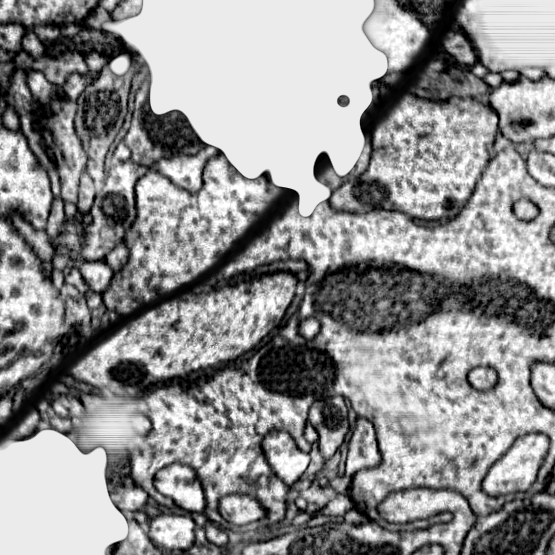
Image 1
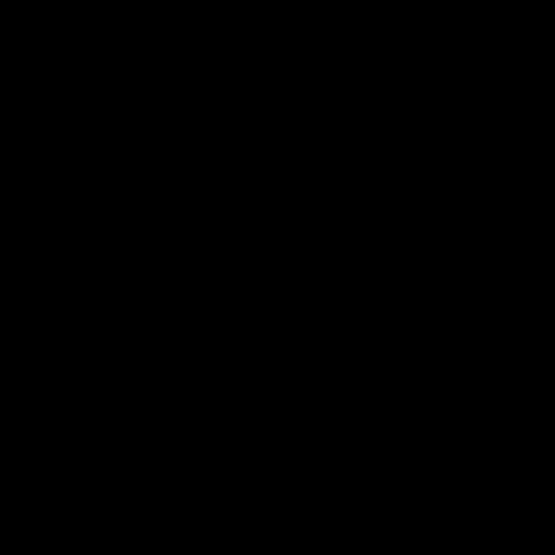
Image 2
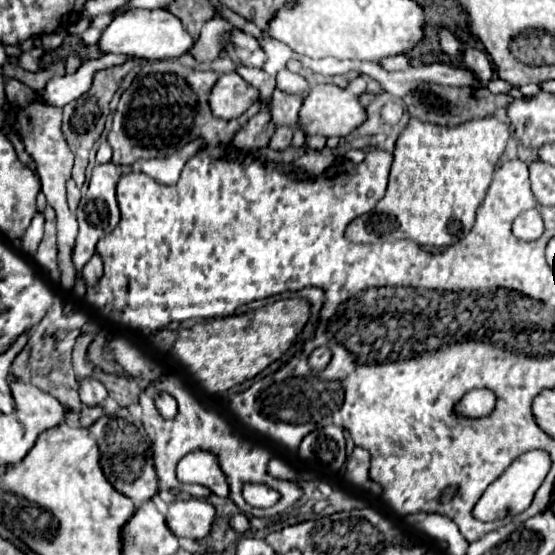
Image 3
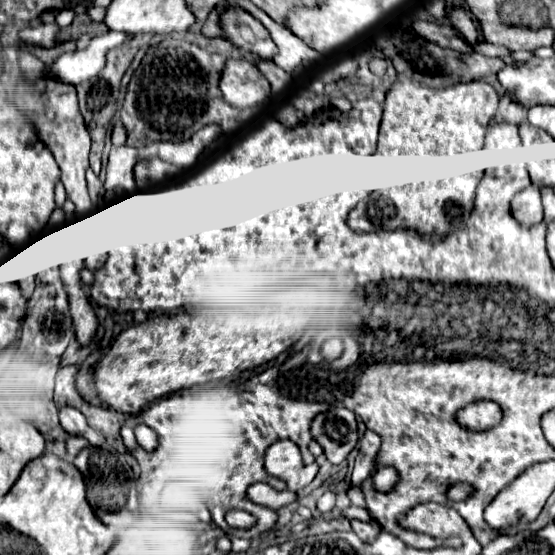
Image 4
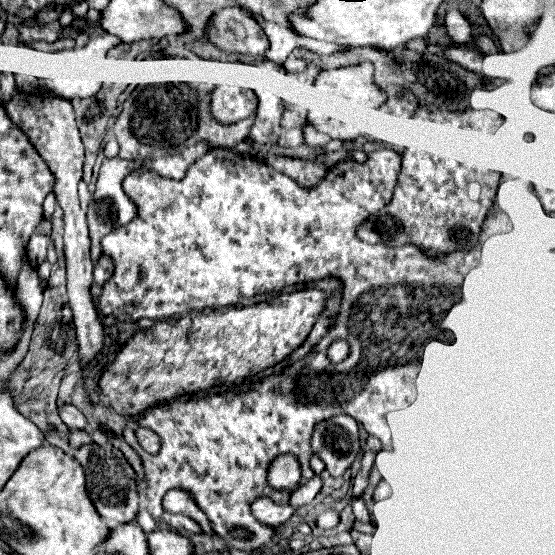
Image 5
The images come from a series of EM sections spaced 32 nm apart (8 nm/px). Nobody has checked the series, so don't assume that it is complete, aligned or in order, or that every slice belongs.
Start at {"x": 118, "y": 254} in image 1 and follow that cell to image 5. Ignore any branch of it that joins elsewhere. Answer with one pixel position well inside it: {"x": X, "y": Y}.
{"x": 104, "y": 270}

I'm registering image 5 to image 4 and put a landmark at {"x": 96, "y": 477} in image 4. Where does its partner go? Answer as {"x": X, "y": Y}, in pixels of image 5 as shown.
{"x": 97, "y": 472}

